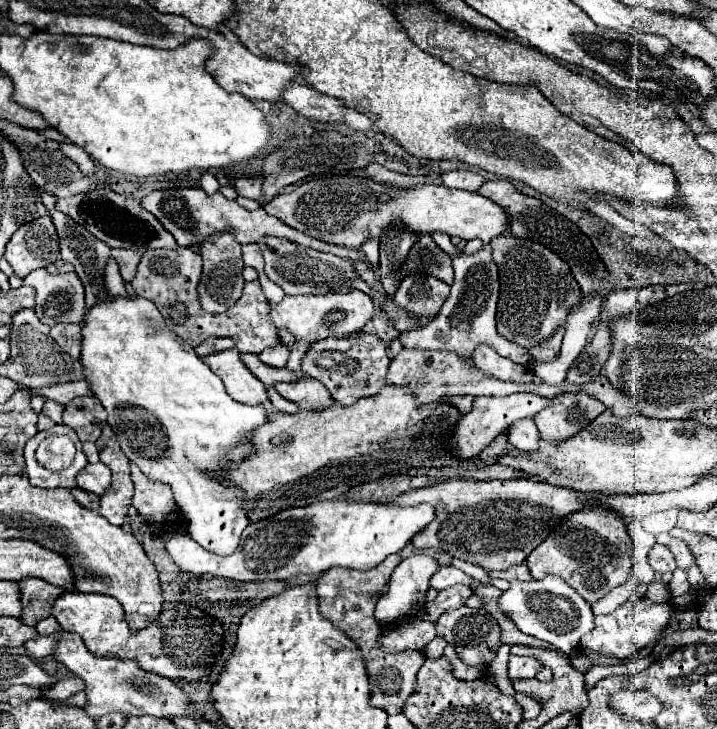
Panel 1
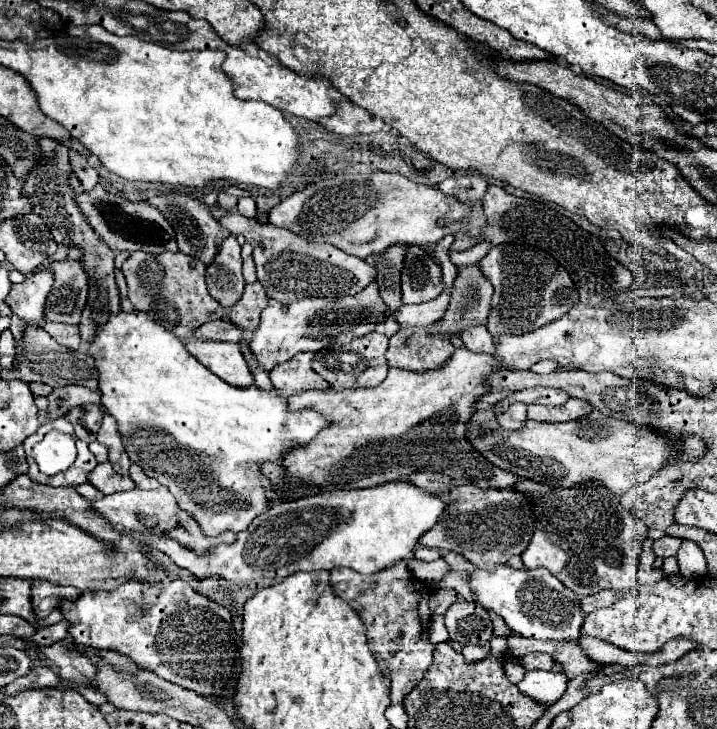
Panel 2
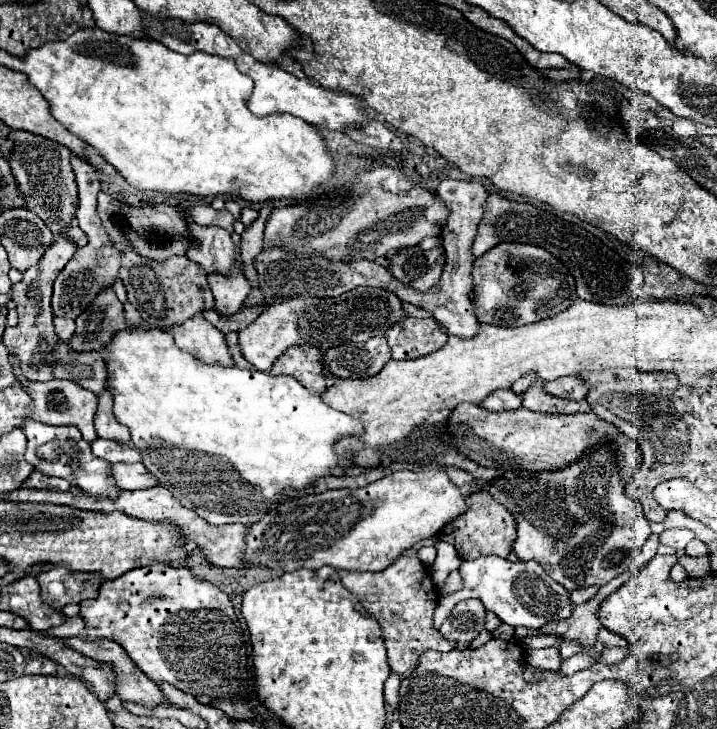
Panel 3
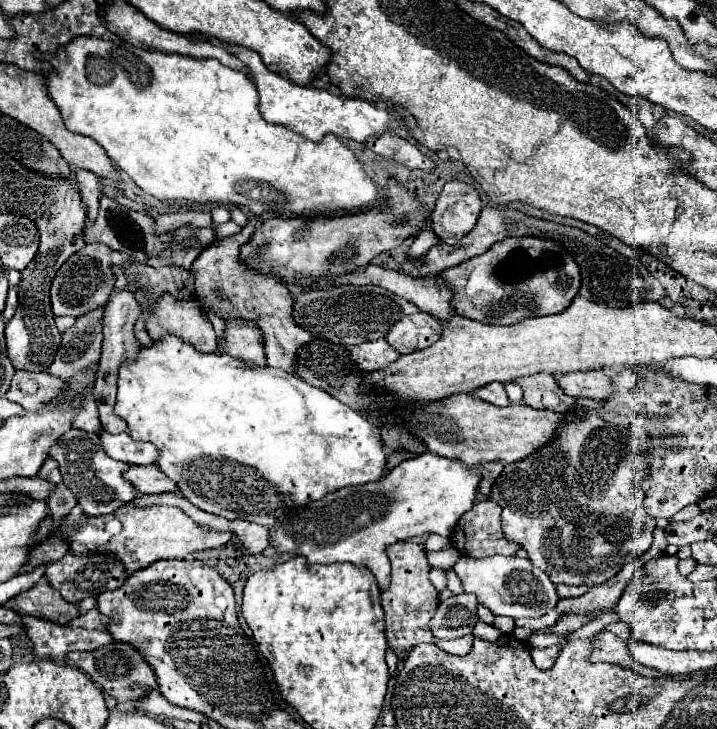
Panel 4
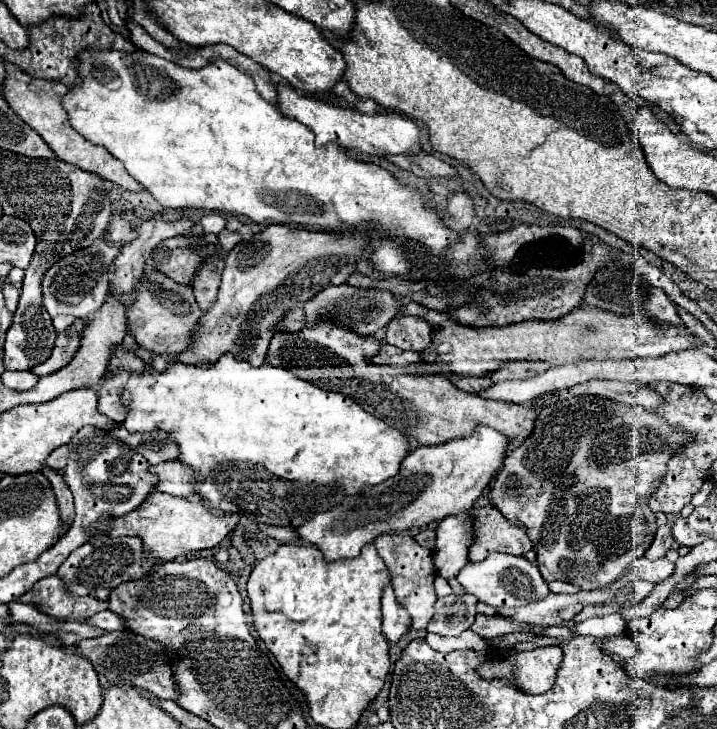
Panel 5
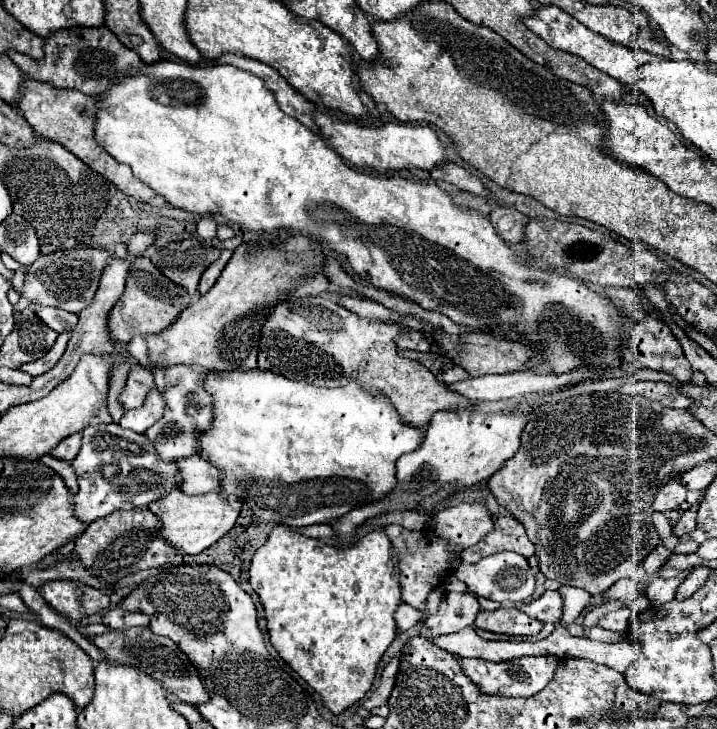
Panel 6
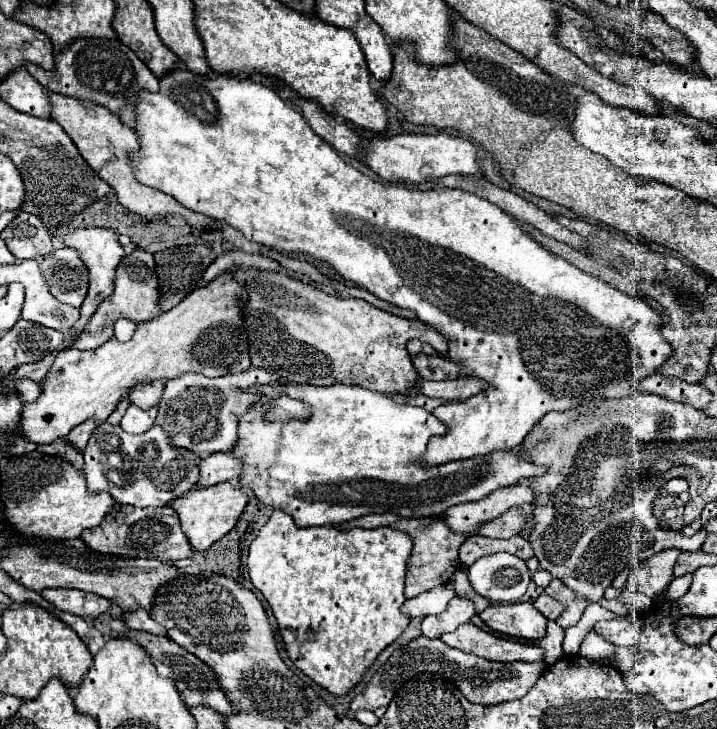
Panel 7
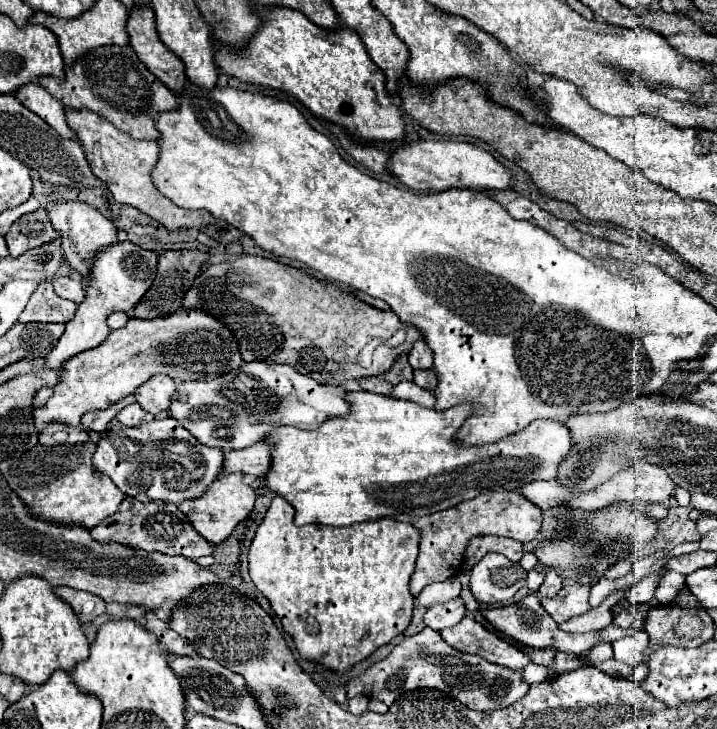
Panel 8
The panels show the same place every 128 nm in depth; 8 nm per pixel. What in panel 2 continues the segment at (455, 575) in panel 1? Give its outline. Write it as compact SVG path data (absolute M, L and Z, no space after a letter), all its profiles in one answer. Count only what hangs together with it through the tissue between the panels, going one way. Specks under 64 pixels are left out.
M388 482L384 486L366 488L366 490L332 490L310 498L272 504L264 514L256 516L252 520L252 526L240 532L232 544L220 544L208 550L206 554L196 554L194 550L182 546L178 540L172 538L156 538L154 546L160 552L168 554L176 566L186 568L196 578L220 576L232 582L246 582L254 578L286 578L294 572L332 570L334 566L346 566L360 574L374 574L394 562L404 561L415 578L432 584L432 588L438 588L438 582L450 572L450 566L443 558L430 564L416 560L414 544L424 532L428 532L436 524L442 510L444 510L444 502L438 496L428 494L426 490L416 488L410 482L396 482L396 484Z

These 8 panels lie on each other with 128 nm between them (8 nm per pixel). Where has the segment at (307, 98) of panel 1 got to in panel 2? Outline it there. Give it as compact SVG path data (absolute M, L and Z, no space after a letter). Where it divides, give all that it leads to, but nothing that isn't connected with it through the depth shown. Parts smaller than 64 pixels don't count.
M336 100L336 112L328 118L322 118L320 124L336 134L352 136L352 134L358 134L356 124L362 120L368 120L368 118L370 118L370 114L364 108L360 108L348 100Z

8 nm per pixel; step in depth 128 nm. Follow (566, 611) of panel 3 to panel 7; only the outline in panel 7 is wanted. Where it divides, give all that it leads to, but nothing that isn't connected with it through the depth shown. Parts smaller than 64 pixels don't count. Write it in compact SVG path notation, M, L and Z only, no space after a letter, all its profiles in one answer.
M498 552L476 560L468 570L472 588L492 602L516 602L530 584L530 572L524 560L508 552Z

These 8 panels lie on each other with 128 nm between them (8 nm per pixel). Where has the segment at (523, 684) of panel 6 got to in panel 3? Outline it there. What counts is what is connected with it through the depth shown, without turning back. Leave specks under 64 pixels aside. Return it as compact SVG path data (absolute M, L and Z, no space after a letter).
M542 648L542 650L526 650L524 658L528 664L542 668L542 670L558 670L562 660L556 648Z

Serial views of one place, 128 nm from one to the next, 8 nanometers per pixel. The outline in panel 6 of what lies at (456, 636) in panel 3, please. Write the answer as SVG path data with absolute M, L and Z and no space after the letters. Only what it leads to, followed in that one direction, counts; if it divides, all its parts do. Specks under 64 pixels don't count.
M446 592L442 596L442 602L438 606L438 612L432 614L420 630L420 636L426 640L432 640L442 634L454 634L460 632L466 626L472 626L476 620L476 614L480 612L478 600L472 594L458 594L458 592Z

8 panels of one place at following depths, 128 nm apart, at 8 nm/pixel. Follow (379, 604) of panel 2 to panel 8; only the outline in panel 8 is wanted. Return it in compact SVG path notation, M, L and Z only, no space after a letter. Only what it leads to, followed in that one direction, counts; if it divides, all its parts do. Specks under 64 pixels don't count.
M486 492L486 494L478 494L476 498L464 500L454 508L448 508L448 510L412 520L412 526L416 526L416 530L420 532L420 552L418 552L418 560L416 560L416 570L410 578L410 594L416 596L428 584L454 578L460 570L462 556L464 556L464 550L466 550L466 544L468 544L470 538L490 536L492 534L492 536L512 538L512 540L518 540L518 542L530 542L530 540L536 538L536 534L540 530L540 524L542 524L542 512L532 502L524 500L520 492Z

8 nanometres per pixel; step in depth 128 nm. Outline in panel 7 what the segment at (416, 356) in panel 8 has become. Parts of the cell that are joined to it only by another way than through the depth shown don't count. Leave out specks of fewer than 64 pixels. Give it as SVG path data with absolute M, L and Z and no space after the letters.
M410 340L410 342L406 344L406 348L408 348L410 356L414 356L414 354L428 354L428 356L436 354L436 350L434 350L430 344L426 344L426 342L420 342L420 340Z

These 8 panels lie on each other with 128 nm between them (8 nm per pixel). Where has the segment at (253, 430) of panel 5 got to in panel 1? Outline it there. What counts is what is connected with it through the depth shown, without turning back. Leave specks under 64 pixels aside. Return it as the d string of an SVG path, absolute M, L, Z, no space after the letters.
M140 296L98 300L90 310L86 310L80 362L90 392L108 412L108 424L128 460L140 466L148 478L172 486L174 500L188 520L192 540L208 552L230 556L236 550L244 528L250 524L242 510L244 490L226 488L216 478L206 476L204 470L216 464L226 464L226 452L234 448L242 436L252 436L252 430L266 422L266 410L262 406L248 406L232 400L222 386L222 380L202 362L202 358L196 356L194 348L178 340L178 336L166 328L158 308Z

